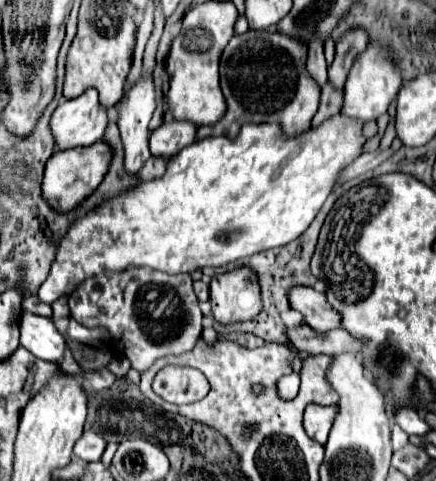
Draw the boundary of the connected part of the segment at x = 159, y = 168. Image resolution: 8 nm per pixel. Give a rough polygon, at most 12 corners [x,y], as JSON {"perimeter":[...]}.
{"perimeter":[[149,157],[139,179],[155,179],[165,173],[167,159]]}

